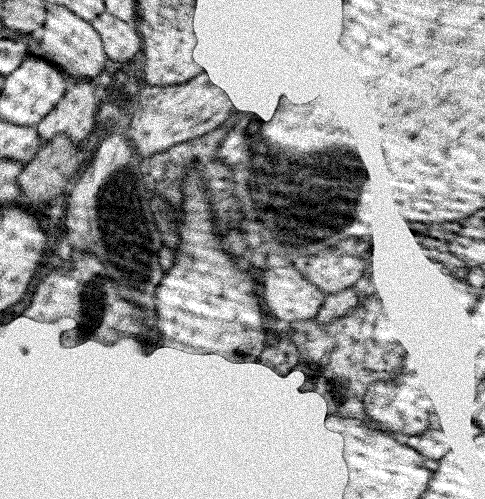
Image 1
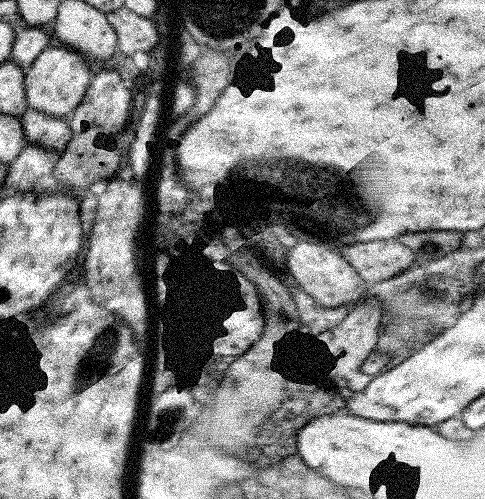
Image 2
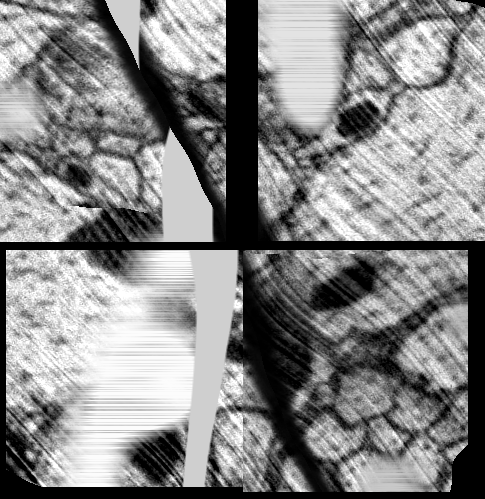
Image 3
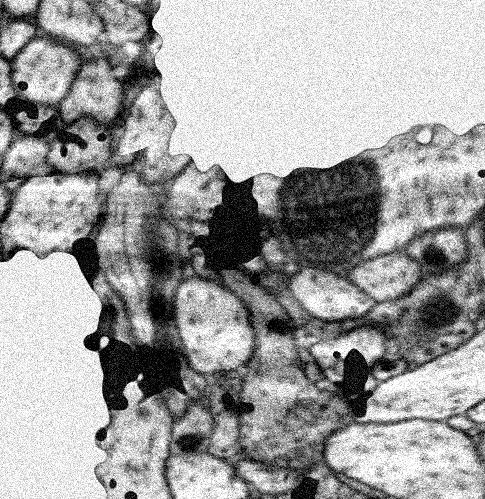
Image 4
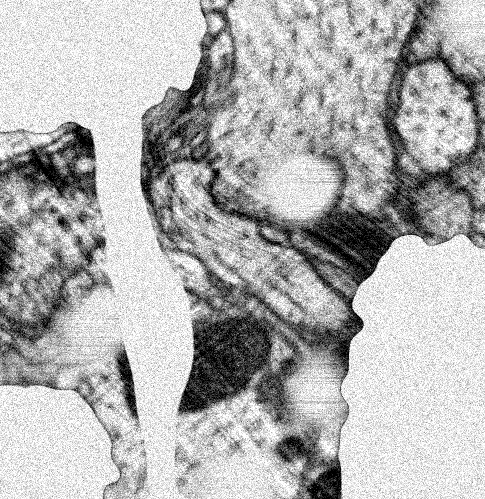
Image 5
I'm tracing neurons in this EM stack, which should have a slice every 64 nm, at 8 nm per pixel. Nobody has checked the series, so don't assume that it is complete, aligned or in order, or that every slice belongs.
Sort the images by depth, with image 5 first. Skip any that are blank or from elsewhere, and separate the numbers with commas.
5, 3, 1, 2, 4

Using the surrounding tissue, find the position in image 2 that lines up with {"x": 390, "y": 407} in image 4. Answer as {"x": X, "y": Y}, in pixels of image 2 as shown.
{"x": 379, "y": 404}

